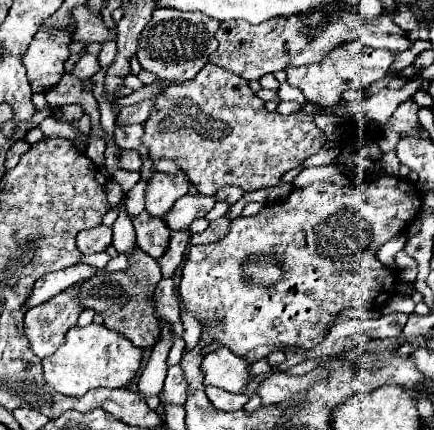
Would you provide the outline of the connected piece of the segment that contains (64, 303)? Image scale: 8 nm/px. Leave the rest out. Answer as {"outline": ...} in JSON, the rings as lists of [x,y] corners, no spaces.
{"outline":[[[78,285],[58,293],[50,301],[32,307],[26,313],[24,333],[36,357],[46,359],[52,353],[56,353],[60,343],[64,343],[64,335],[68,333],[68,329],[76,325],[76,319],[80,315],[76,287]]]}

